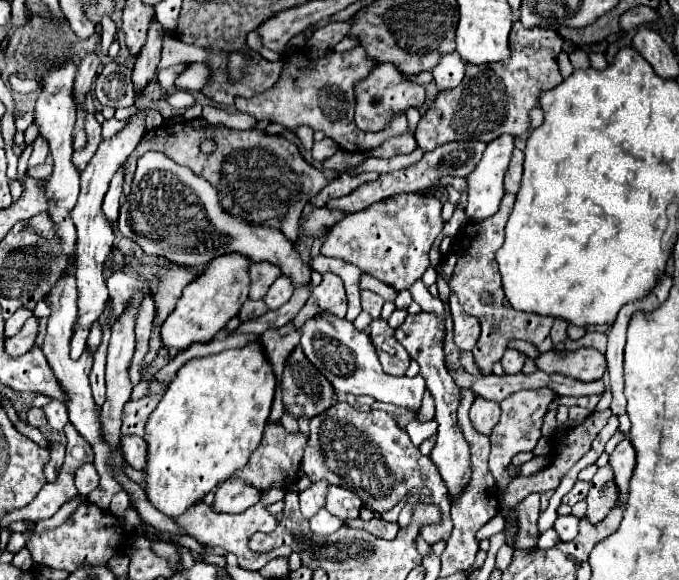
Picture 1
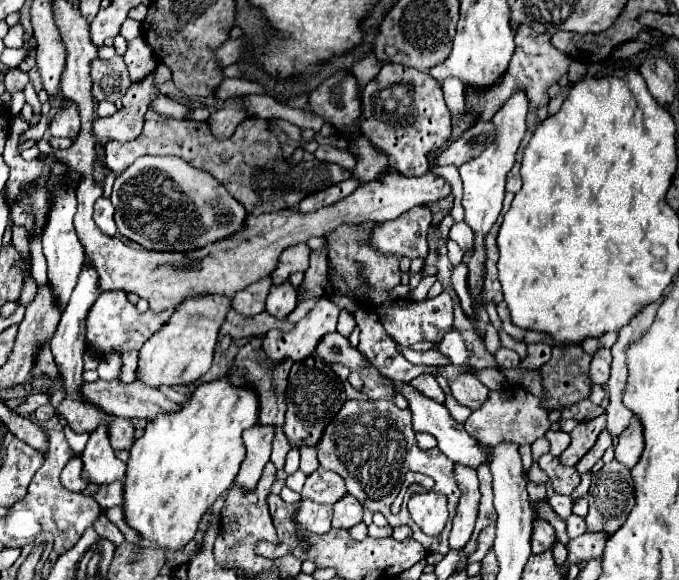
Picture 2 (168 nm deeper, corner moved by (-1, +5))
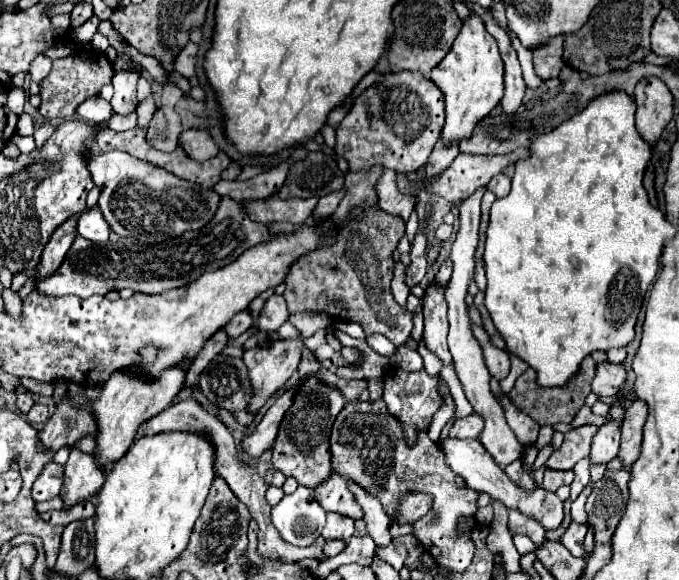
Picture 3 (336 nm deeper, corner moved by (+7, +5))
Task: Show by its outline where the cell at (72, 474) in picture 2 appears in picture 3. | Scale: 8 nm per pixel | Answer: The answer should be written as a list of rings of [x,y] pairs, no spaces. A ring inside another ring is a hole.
[[[50,462],[42,470],[42,476],[38,476],[38,480],[34,482],[34,500],[36,502],[52,500],[60,494],[60,488],[62,488],[62,466]]]

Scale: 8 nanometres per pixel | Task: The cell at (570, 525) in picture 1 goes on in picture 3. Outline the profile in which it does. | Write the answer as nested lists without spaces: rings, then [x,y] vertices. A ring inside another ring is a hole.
[[[572,522],[572,524],[566,528],[566,532],[564,532],[564,536],[560,538],[560,542],[572,552],[572,556],[586,558],[586,554],[584,554],[584,550],[582,550],[582,540],[584,540],[586,532],[588,532],[586,524],[576,524],[576,522]]]

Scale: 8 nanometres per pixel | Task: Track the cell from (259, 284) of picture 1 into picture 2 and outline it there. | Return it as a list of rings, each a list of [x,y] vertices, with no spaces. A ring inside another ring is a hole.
[[[270,276],[254,282],[252,286],[246,286],[242,292],[236,292],[236,296],[232,298],[232,308],[242,316],[260,314],[264,310],[264,302],[270,288],[272,288]]]

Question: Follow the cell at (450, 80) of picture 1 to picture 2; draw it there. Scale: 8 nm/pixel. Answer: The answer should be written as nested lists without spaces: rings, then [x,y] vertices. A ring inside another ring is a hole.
[[[448,78],[442,82],[442,88],[444,88],[444,100],[446,100],[446,106],[452,114],[452,118],[460,118],[464,116],[468,110],[466,110],[466,100],[464,100],[464,86],[460,80],[456,78]]]

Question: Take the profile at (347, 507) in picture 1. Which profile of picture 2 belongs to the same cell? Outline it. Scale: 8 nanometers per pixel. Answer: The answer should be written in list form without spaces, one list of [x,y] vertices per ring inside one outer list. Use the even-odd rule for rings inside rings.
[[[346,494],[342,500],[338,500],[334,504],[332,526],[350,530],[358,522],[362,522],[362,504],[358,504],[358,500],[354,496]]]

